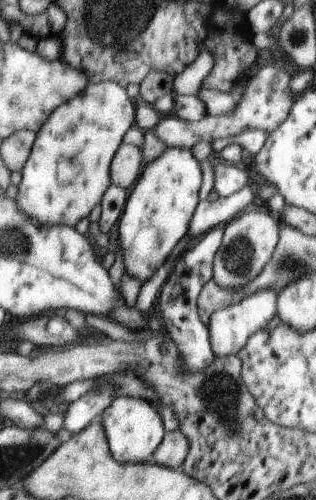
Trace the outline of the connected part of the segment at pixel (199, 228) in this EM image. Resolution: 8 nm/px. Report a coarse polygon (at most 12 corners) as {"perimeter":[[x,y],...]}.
{"perimeter":[[248,186],[198,202],[188,234],[195,241],[259,205]]}

